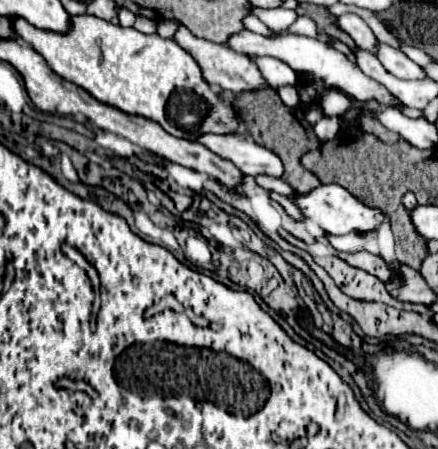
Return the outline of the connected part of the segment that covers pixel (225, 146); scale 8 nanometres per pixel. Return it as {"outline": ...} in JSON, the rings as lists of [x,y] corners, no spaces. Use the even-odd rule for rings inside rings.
{"outline":[[[205,133],[199,135],[197,141],[205,145],[209,151],[219,155],[221,159],[231,161],[237,169],[249,175],[259,175],[267,173],[273,177],[283,175],[283,163],[281,159],[271,153],[269,149],[257,145],[255,141],[247,139],[245,135],[213,135]]]}

